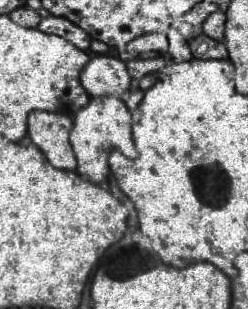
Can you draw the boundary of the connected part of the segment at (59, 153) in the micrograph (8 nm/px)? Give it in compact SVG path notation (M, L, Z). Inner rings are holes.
M33 111L29 115L29 137L57 169L73 171L77 167L75 153L69 143L73 121L65 113Z

